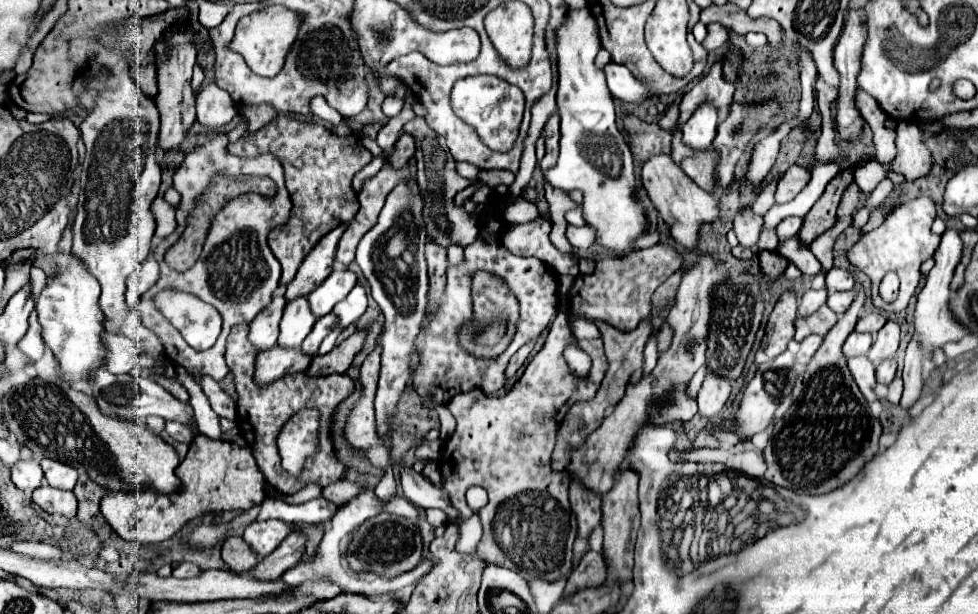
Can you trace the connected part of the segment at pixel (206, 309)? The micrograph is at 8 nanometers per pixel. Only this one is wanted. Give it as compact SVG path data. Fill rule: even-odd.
M166 287L156 293L154 305L194 349L210 349L216 343L222 329L220 313L196 295Z

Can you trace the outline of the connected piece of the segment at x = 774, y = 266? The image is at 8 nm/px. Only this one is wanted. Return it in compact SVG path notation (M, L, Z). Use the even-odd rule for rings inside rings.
M758 251L758 261L760 261L760 271L766 281L776 281L788 267L788 259L778 255L776 251Z

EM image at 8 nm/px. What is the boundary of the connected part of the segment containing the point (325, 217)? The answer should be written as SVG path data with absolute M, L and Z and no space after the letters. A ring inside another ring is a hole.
M286 115L276 117L248 139L242 137L235 143L229 143L227 150L230 155L238 157L254 157L270 151L282 161L286 171L286 187L292 197L292 211L286 225L270 231L268 243L282 265L278 291L284 291L318 239L340 223L348 223L352 215L356 215L358 199L352 189L352 177L368 161L372 161L372 153L358 143L354 135L338 135L326 129L322 123L304 123Z

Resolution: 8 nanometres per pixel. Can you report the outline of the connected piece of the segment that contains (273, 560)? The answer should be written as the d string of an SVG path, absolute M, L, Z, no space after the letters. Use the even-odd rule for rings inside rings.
M292 531L282 543L280 547L276 547L268 557L264 557L254 569L248 571L248 575L256 577L256 579L280 579L284 571L288 571L290 567L298 565L302 555L304 555L304 533L302 531Z

